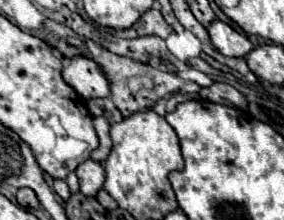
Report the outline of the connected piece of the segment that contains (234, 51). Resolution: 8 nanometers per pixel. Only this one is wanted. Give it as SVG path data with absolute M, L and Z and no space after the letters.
M214 20L210 24L208 34L210 34L212 44L216 46L216 50L222 52L224 56L236 56L236 58L240 58L240 56L246 56L254 48L246 34L234 30L230 24L220 22L220 20Z

